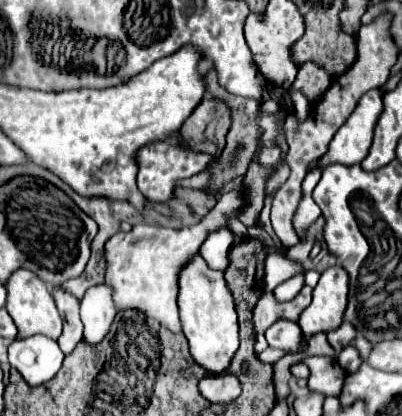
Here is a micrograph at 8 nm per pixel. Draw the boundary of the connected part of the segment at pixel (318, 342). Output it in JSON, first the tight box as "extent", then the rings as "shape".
{"extent":[297,333,336,364],"shape":[[[316,333],[316,335],[310,337],[310,347],[299,356],[297,364],[309,356],[334,357],[334,355],[336,355],[336,353],[334,353],[334,349],[330,347],[330,343],[326,341],[326,335],[324,335],[324,333]]]}

